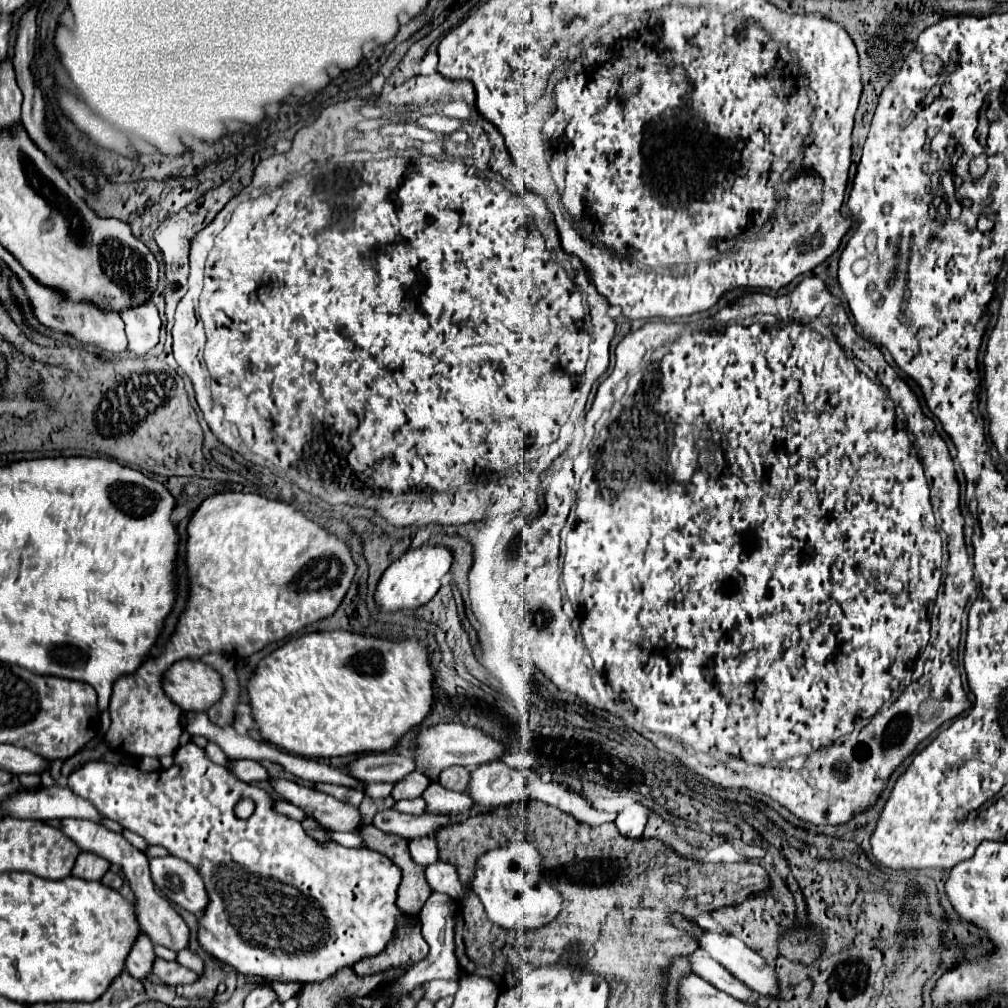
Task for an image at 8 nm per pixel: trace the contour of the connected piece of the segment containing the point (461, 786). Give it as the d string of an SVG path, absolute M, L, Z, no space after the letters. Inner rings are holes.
M449 767L449 769L443 769L443 773L441 773L443 787L465 793L465 785L469 783L469 773L471 773L471 769L465 769L465 767Z

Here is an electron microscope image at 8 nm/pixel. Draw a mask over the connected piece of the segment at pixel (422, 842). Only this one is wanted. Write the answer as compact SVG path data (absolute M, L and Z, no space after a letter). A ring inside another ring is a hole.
M433 835L411 839L409 841L409 851L411 851L411 857L415 859L415 863L419 863L419 865L431 865L439 859L437 839Z

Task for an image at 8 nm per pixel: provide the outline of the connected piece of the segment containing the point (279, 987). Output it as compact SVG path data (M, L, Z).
M267 983L267 985L271 985L275 989L275 993L282 1002L287 1001L299 991L299 983L293 983L293 985L289 985L289 983Z

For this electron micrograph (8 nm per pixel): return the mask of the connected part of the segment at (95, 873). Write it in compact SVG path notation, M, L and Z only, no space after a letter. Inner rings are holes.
M83 851L77 857L77 863L73 867L73 875L81 877L81 879L97 879L97 881L101 881L101 877L109 871L109 867L111 867L111 863L105 861L103 857Z

